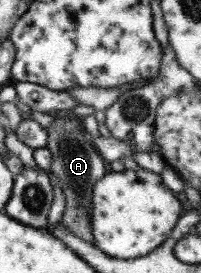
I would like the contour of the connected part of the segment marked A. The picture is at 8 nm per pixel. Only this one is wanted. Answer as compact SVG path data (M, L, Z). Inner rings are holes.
M67 110L52 112L49 115L55 117L56 121L52 126L45 128L47 132L45 148L51 152L51 165L47 172L52 172L58 177L65 198L64 212L59 222L83 242L95 245L93 235L91 235L91 225L89 225L91 192L97 179L107 172L107 164L99 157L95 147L92 147L91 136L83 131L82 118L75 117Z

